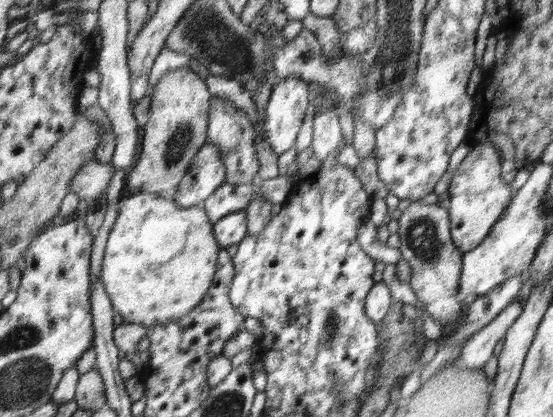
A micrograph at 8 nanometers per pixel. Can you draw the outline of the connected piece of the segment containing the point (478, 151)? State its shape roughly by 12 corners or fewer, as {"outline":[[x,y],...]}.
{"outline":[[475,145],[453,172],[450,235],[469,252],[513,199],[501,152]]}

